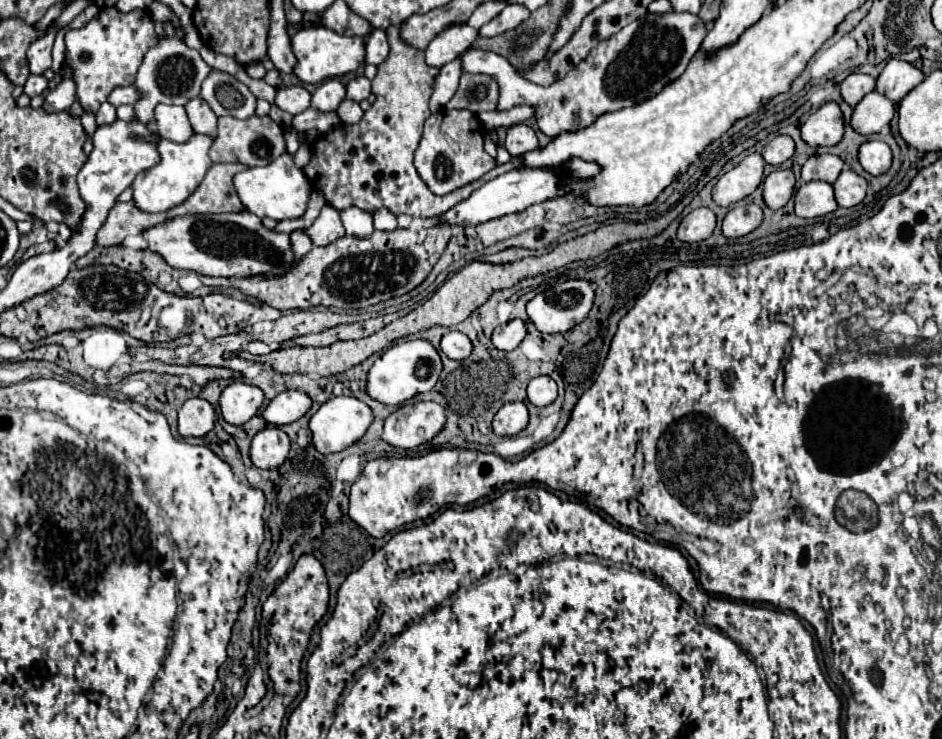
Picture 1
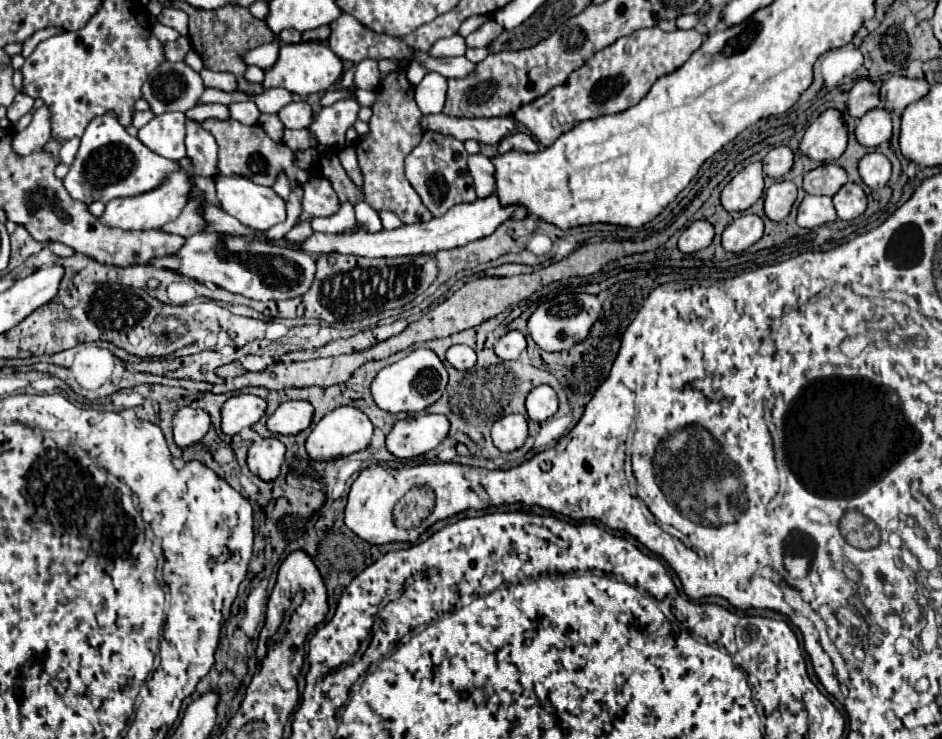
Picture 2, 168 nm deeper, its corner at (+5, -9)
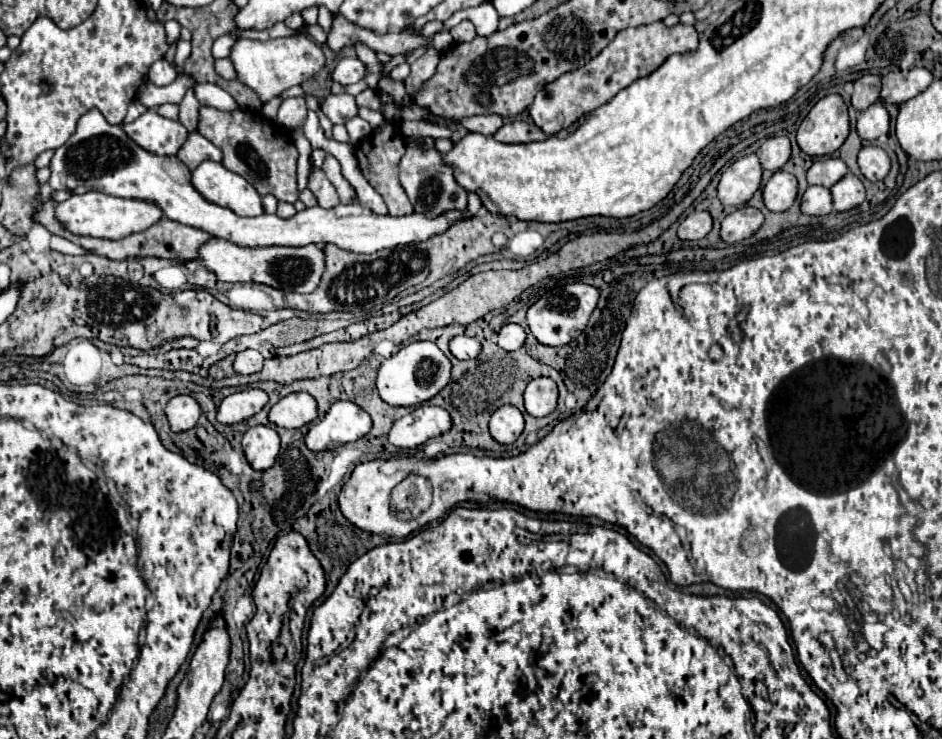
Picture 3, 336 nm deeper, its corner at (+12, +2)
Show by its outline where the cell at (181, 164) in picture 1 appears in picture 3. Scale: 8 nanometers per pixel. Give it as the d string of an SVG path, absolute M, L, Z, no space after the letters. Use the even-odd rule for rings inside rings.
M88 191L84 195L72 195L70 199L56 203L54 215L62 223L62 227L66 227L66 231L74 235L116 241L116 239L124 239L126 235L148 229L162 217L162 211L156 205L150 205L138 199L122 199L122 197L110 197L100 191Z

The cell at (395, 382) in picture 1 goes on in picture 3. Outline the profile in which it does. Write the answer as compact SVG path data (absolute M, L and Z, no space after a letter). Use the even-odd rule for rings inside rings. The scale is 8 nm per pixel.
M414 341L406 347L402 347L396 355L388 357L382 363L382 367L378 371L376 387L378 387L382 401L386 401L388 405L396 405L396 407L420 405L424 401L430 401L432 397L436 397L446 387L446 383L450 383L450 371L452 371L452 363L438 349L436 343Z

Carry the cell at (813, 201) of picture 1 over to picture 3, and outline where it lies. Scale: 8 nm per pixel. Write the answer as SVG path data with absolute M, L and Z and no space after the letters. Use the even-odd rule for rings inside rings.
M808 187L800 209L806 215L828 215L832 211L832 193L826 187Z

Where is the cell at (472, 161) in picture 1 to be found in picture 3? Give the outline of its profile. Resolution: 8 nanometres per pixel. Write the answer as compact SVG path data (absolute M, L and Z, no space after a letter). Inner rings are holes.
M424 139L428 147L406 147L406 155L400 161L400 183L414 207L416 213L422 213L430 219L446 213L446 211L466 211L466 191L454 181L452 169L442 165L442 155L432 147L434 139Z

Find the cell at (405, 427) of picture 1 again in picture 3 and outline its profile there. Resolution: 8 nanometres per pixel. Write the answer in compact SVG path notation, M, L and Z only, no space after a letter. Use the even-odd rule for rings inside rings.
M420 405L416 411L404 415L392 425L390 443L404 449L414 449L432 437L446 433L452 427L450 413L442 407Z

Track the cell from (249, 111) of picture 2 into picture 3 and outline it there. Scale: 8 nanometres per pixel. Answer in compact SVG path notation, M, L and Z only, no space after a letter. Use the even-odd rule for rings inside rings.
M212 83L196 85L194 93L196 93L196 99L200 101L200 105L210 105L220 111L234 111L238 107L236 101L232 99L232 95L228 95L224 89L220 89L218 85L212 85Z

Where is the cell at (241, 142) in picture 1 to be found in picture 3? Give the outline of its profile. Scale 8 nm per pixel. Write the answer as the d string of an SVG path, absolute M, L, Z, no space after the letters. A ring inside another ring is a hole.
M200 107L198 133L222 151L224 155L222 165L228 171L242 175L260 195L272 193L280 201L288 203L298 201L298 187L296 187L298 149L282 135L282 131L262 121L260 113L244 109L218 111L214 107Z

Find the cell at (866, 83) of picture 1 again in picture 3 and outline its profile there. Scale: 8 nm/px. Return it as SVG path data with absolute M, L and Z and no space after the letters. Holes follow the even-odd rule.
M864 75L862 79L854 81L852 105L858 111L864 111L878 99L880 99L880 75Z

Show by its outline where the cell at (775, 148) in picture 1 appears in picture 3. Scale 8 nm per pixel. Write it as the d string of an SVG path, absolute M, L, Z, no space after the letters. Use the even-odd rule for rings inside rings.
M770 137L762 143L758 151L760 163L764 169L778 171L790 159L790 139L788 137Z

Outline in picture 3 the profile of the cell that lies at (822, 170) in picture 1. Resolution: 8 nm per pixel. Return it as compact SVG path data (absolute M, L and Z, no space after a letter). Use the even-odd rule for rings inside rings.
M828 157L822 161L816 161L810 171L808 171L808 185L822 185L822 187L832 187L838 183L844 175L848 173L848 167L844 161L836 157Z

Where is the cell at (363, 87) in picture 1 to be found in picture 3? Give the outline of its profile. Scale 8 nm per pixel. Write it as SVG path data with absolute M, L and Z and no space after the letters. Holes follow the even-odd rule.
M338 93L338 95L328 95L322 101L322 111L334 125L338 125L338 123L346 123L348 119L356 117L358 115L358 105L356 105L352 95Z

